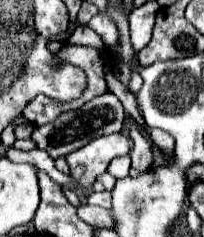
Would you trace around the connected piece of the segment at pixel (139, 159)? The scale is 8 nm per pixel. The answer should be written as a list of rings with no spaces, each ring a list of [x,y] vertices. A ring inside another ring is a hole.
[[[129,115],[125,117],[125,121],[127,121],[129,137],[133,139],[133,149],[131,149],[131,153],[129,153],[131,159],[133,159],[133,163],[131,163],[129,175],[131,175],[131,177],[139,177],[139,175],[145,173],[145,171],[151,167],[151,163],[153,163],[153,145],[143,137],[143,133],[141,133],[139,127],[131,121]]]

